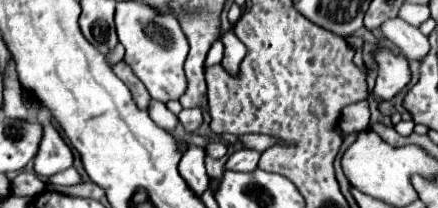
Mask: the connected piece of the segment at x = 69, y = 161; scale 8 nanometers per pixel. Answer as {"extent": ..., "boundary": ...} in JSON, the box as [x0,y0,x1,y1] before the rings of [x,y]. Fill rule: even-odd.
{"extent":[35,100,73,178],"boundary":[[[41,100],[35,104],[35,120],[43,126],[43,138],[39,142],[39,152],[35,158],[35,172],[43,178],[49,178],[73,166],[73,152],[61,138],[59,130],[51,124],[49,108]]]}

